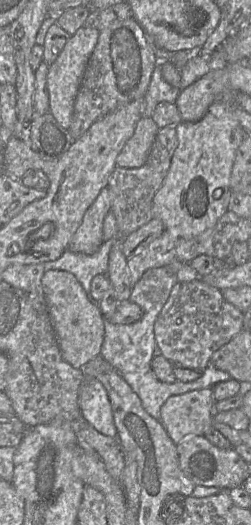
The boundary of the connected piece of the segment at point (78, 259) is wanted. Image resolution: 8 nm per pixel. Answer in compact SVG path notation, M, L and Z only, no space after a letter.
M118 238L103 241L100 248L92 255L77 253L67 249L54 261L43 263L45 271L64 270L72 273L86 292L88 300L98 306L91 293L91 281L99 274L106 274L108 270L109 253Z

